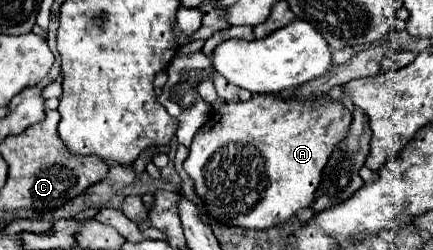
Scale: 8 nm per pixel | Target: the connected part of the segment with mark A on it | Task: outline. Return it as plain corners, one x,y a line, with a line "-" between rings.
253,95
251,101
239,101
239,103
225,103
221,105
221,109
217,109
215,113
211,113
211,117
207,119
207,123
195,133
193,137
193,143
189,147
189,157
185,159
183,167
187,171
187,175
193,179
193,185
195,185
195,193
197,197
203,201
203,207
207,211
207,215
221,223
221,225
227,225
227,227
241,227
241,229
247,229
247,231
261,231
261,229
269,229
269,227
275,227
275,225
283,225
287,221
291,221
297,211
305,209
305,207
311,207
313,205
313,197
315,197
315,191
317,191
317,185
321,183
321,173
335,149
337,143
341,143
341,139
345,139
345,133
351,125
351,113
349,109
341,103
341,101
333,101
333,99
315,99
315,101
309,101
309,103
299,103
295,99
277,99
277,95

